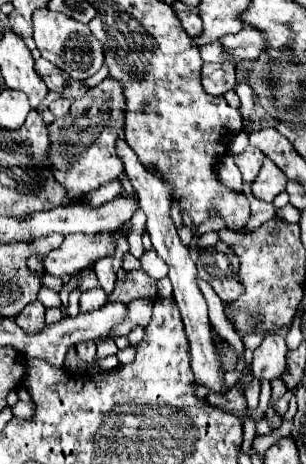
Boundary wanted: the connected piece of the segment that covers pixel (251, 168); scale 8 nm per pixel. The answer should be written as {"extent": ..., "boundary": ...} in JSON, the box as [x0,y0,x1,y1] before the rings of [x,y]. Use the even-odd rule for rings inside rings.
{"extent":[234,150,266,184],"boundary":[[[252,150],[250,154],[240,154],[234,158],[234,162],[238,164],[240,172],[242,172],[242,180],[246,184],[250,184],[256,176],[258,176],[258,170],[262,168],[262,160],[266,156],[260,152],[260,150]]]}

